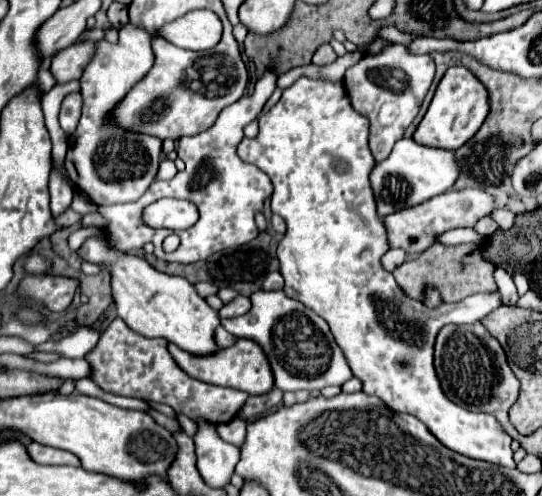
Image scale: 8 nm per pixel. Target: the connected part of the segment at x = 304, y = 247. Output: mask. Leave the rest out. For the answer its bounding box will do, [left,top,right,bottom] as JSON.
[237,77,515,467]

